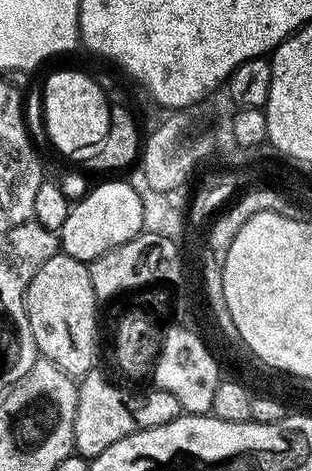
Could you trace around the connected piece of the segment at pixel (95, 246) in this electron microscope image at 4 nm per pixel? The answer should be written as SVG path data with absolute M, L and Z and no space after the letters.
M104 182L96 186L80 203L73 205L66 224L58 231L58 246L74 260L90 263L98 256L134 240L143 231L143 200L141 191L128 182Z

